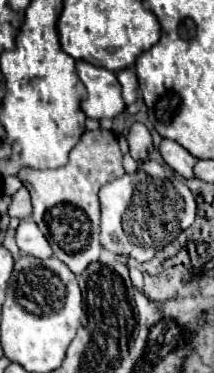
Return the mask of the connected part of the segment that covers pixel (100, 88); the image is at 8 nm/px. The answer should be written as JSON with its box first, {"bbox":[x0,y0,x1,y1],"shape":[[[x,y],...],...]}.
{"bbox":[76,60,126,120],"shape":[[[82,60],[76,62],[76,72],[88,92],[88,96],[80,102],[80,108],[88,118],[94,118],[94,120],[110,118],[112,120],[114,116],[124,112],[126,104],[122,100],[120,84],[114,72],[92,66]]]}

